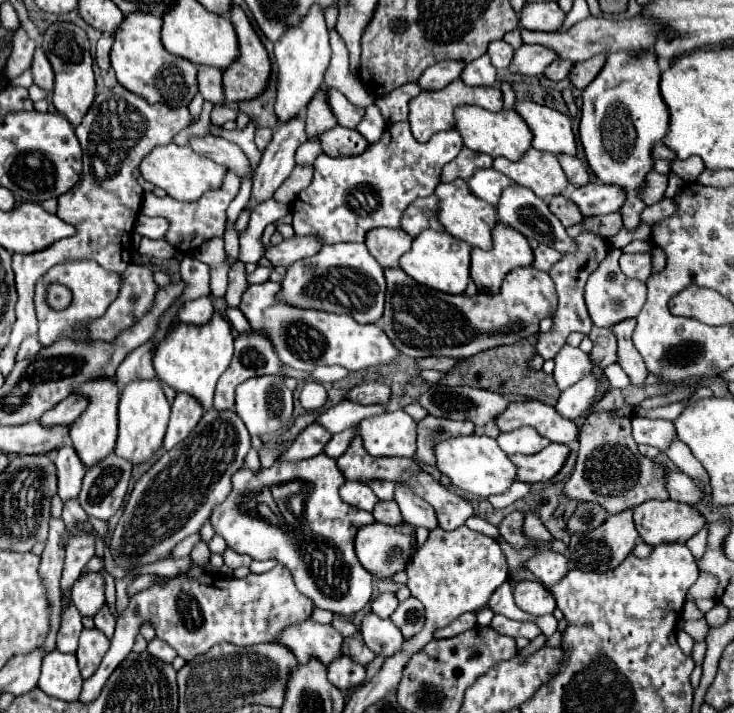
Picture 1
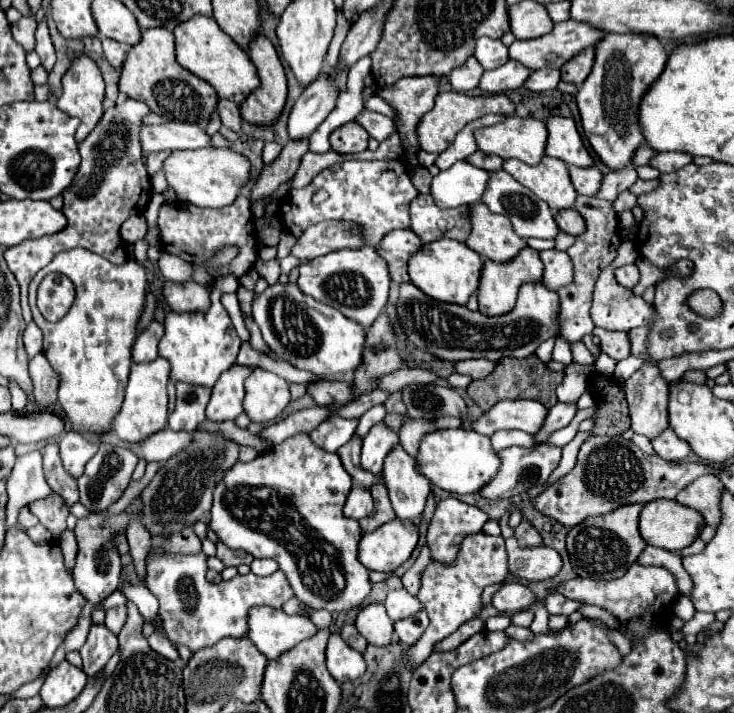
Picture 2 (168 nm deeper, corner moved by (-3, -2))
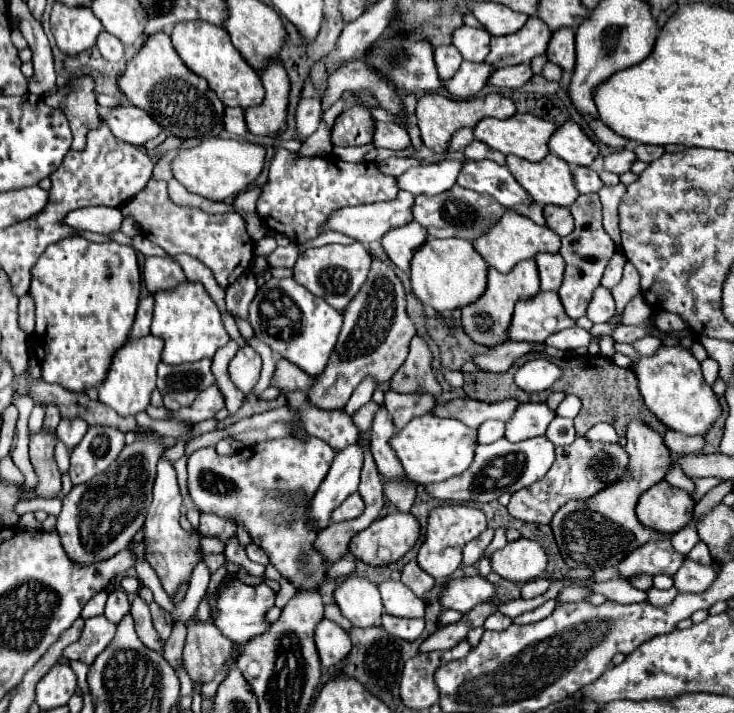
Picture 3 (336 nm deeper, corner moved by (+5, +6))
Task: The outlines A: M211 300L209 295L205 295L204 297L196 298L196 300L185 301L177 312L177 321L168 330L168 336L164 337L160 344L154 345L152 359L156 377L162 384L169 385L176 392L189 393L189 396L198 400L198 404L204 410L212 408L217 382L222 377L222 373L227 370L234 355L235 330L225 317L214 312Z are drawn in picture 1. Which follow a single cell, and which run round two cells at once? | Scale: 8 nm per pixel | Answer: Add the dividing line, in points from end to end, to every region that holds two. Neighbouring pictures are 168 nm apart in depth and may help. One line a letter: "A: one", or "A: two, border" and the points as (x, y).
A: two, border (214, 312), (210, 319), (203, 324), (177, 321)

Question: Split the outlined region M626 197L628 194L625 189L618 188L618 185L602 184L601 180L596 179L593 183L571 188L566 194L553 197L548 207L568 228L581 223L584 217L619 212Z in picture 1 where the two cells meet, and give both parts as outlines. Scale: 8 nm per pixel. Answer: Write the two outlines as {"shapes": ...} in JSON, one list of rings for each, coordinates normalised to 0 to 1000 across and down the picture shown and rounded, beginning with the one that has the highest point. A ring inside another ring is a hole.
{"shapes":[[[[815,251],[801,259],[778,264],[771,272],[796,304],[841,299],[856,276],[851,265],[842,264],[842,259],[820,258]]],[[[772,272],[753,276],[747,283],[747,290],[748,295],[752,295],[752,299],[757,300],[759,307],[762,307],[764,314],[771,320],[783,317],[796,307],[790,293],[786,288],[781,286],[781,282],[775,281]]]]}

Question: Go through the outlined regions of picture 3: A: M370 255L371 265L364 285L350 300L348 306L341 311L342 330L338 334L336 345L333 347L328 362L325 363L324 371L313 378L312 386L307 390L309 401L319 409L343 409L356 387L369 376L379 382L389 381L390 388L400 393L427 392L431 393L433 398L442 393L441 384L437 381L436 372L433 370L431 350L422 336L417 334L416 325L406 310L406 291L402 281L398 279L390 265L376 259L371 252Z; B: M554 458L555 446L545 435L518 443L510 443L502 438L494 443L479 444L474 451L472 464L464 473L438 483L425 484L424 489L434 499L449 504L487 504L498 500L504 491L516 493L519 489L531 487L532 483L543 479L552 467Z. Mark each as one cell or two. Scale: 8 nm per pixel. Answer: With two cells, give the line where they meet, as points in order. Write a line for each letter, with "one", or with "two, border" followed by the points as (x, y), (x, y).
A: two, border (416, 334), (409, 341), (407, 356), (389, 380)
B: one

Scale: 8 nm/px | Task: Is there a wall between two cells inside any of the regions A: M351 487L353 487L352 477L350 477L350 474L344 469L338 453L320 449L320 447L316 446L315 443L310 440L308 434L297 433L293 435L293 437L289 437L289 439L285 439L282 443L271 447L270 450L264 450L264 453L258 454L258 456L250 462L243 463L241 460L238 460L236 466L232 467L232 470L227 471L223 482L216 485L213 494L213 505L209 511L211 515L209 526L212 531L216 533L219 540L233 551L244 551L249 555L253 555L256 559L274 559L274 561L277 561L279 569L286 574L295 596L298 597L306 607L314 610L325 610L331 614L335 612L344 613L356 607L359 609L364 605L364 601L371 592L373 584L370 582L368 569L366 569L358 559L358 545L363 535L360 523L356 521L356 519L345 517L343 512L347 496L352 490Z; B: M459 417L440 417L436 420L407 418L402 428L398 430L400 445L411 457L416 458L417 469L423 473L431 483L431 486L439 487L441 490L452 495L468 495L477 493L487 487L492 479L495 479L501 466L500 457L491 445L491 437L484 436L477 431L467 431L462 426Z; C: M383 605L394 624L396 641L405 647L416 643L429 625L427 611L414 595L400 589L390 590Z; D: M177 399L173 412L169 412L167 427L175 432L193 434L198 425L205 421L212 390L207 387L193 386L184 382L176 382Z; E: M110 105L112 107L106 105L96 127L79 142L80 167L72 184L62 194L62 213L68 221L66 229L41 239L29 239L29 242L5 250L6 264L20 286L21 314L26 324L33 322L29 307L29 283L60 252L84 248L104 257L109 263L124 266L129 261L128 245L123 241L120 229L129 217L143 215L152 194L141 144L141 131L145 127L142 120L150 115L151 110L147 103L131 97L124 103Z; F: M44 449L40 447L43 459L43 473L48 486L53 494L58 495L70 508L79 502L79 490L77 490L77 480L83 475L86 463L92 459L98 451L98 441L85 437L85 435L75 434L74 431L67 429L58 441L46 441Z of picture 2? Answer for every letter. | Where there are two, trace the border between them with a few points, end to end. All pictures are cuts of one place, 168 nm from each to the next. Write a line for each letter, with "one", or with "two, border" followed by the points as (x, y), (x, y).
A: one
B: two, border (462, 428), (448, 427), (432, 430), (419, 442), (416, 457)
C: two, border (422, 608), (411, 615), (393, 622)
D: one
E: one
F: two, border (58, 441), (58, 453), (63, 468), (76, 480)

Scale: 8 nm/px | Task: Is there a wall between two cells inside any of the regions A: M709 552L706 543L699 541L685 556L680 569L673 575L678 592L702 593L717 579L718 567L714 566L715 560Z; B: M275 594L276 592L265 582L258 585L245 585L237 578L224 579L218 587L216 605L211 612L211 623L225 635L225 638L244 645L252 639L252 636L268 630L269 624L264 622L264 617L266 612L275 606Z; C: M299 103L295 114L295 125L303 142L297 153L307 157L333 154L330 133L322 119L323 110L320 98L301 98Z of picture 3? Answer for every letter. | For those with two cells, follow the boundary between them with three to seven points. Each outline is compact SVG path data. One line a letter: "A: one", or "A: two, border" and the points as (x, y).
A: two, border (686, 558), (688, 557), (701, 564), (713, 565)
B: one
C: two, border (322, 119), (317, 128), (302, 139)

